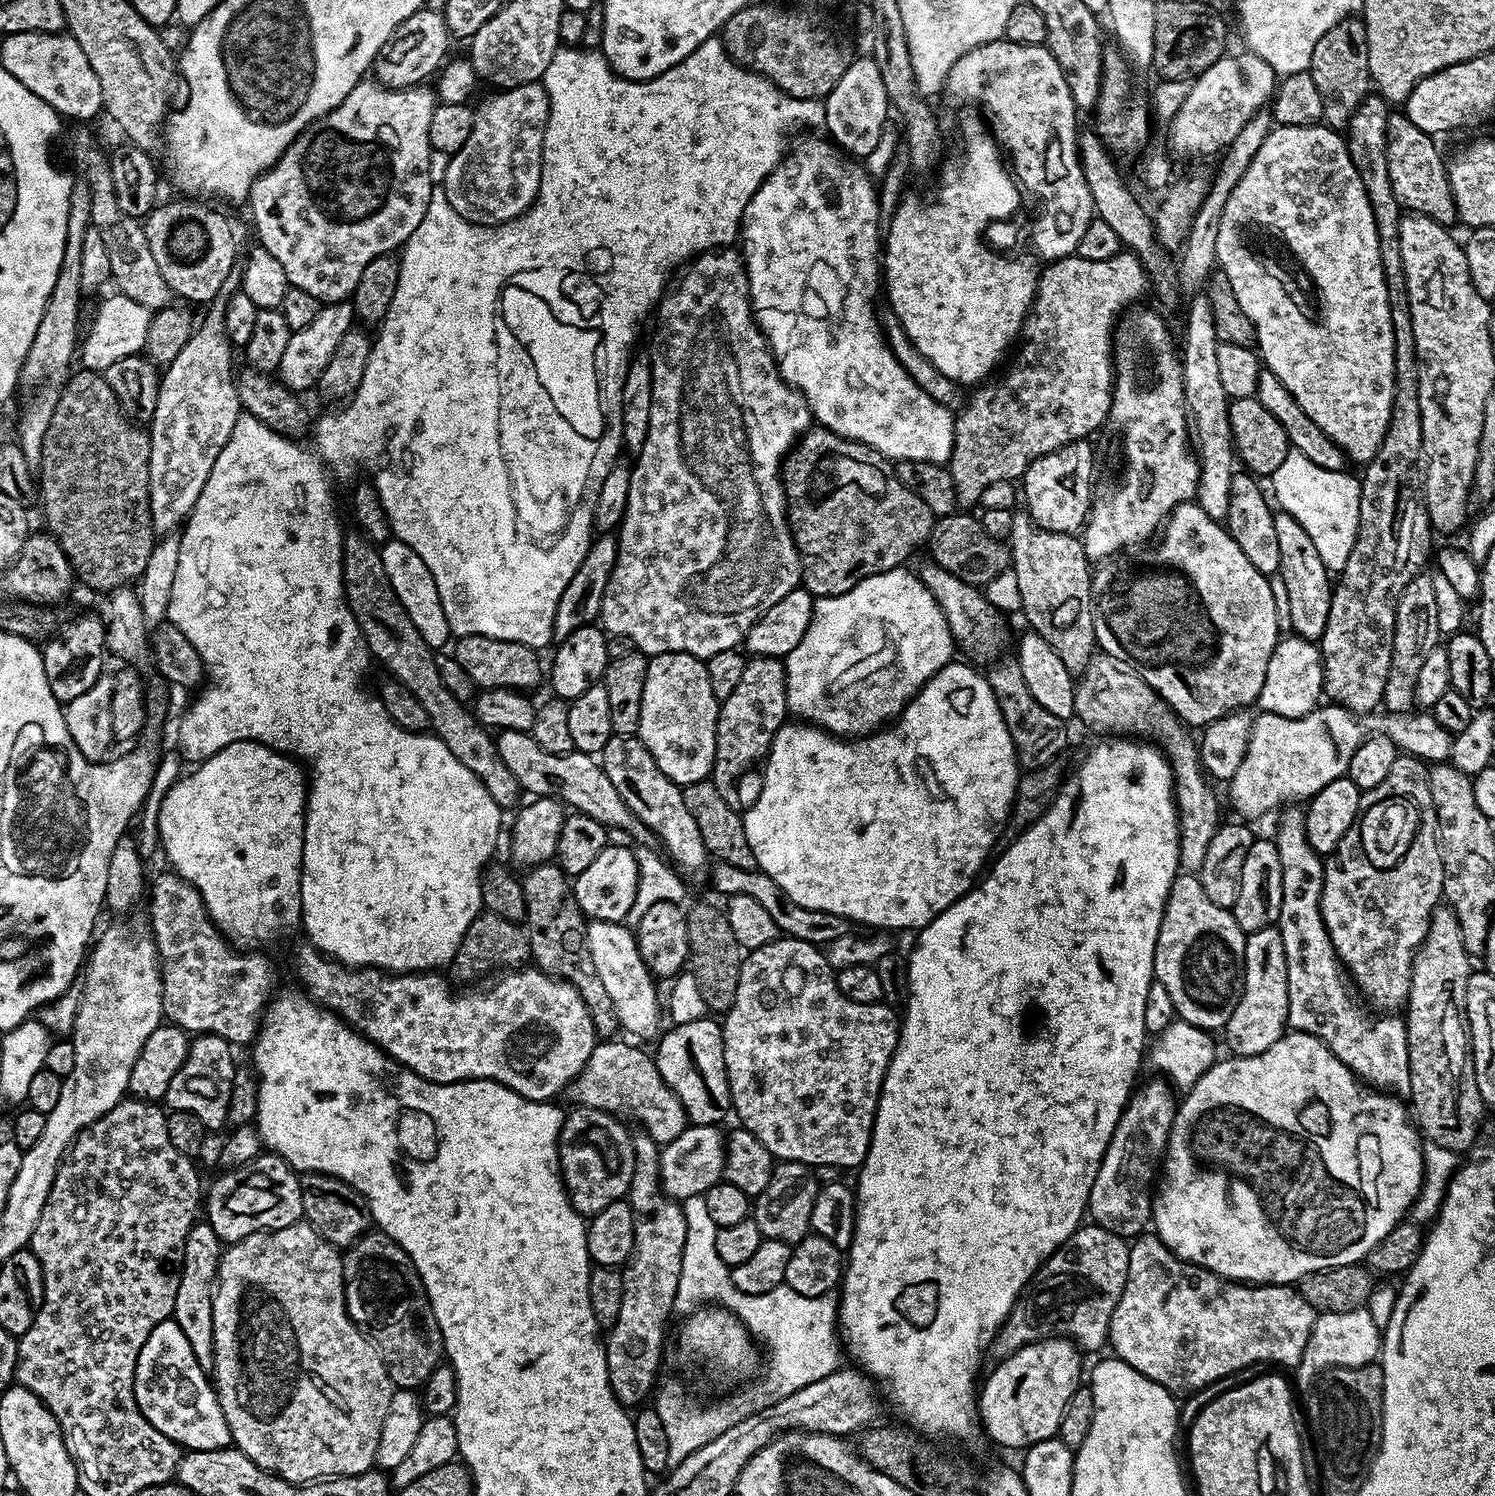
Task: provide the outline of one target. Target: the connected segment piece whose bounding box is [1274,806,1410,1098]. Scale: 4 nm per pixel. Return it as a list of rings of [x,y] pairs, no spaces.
[[[1288,806],[1279,813],[1280,825],[1274,833],[1282,862],[1282,910],[1278,927],[1286,950],[1288,1028],[1321,1040],[1365,1085],[1397,1098],[1407,1098],[1410,1094],[1408,1025],[1396,1014],[1373,1014],[1354,995],[1320,913],[1324,860],[1308,841],[1305,809],[1296,807],[1300,806]]]

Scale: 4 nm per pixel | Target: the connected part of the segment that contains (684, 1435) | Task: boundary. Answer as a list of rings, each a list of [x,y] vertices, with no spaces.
[[[692,1195],[690,1198],[682,1202],[681,1208],[684,1215],[686,1216],[686,1243],[683,1246],[682,1254],[682,1267],[681,1267],[681,1277],[678,1278],[678,1289],[674,1298],[673,1313],[679,1317],[685,1317],[689,1313],[696,1311],[697,1308],[701,1307],[703,1304],[715,1304],[719,1307],[723,1307],[728,1311],[735,1314],[740,1321],[747,1326],[747,1330],[753,1336],[753,1339],[756,1339],[765,1349],[770,1349],[770,1364],[761,1371],[761,1374],[754,1380],[751,1381],[746,1387],[737,1389],[734,1394],[730,1394],[724,1397],[722,1400],[706,1404],[703,1407],[700,1407],[696,1404],[688,1404],[688,1398],[684,1394],[681,1386],[674,1380],[664,1381],[657,1387],[657,1390],[654,1394],[654,1399],[652,1406],[655,1408],[658,1418],[662,1421],[662,1426],[665,1427],[666,1438],[669,1440],[669,1457],[667,1458],[667,1464],[670,1468],[676,1467],[677,1464],[683,1461],[683,1459],[688,1458],[695,1450],[701,1449],[702,1446],[706,1445],[708,1442],[712,1442],[714,1438],[718,1438],[719,1435],[724,1434],[726,1430],[730,1430],[731,1426],[736,1426],[738,1422],[742,1422],[743,1418],[746,1418],[752,1415],[753,1412],[760,1411],[764,1407],[768,1407],[775,1400],[780,1400],[782,1398],[789,1397],[790,1394],[794,1393],[795,1390],[801,1389],[804,1386],[810,1385],[812,1382],[818,1381],[819,1378],[824,1378],[826,1375],[835,1372],[836,1369],[841,1367],[842,1360],[840,1360],[840,1352],[842,1356],[842,1348],[840,1345],[840,1338],[838,1335],[838,1317],[839,1317],[839,1299],[837,1295],[832,1292],[827,1292],[826,1294],[820,1295],[804,1295],[798,1293],[796,1290],[789,1288],[788,1284],[779,1284],[778,1287],[774,1287],[773,1290],[768,1290],[764,1294],[746,1294],[745,1291],[738,1290],[733,1284],[731,1269],[727,1264],[722,1262],[722,1258],[718,1257],[718,1250],[715,1249],[715,1239],[717,1238],[718,1227],[714,1222],[713,1218],[707,1213],[706,1202],[703,1196]]]

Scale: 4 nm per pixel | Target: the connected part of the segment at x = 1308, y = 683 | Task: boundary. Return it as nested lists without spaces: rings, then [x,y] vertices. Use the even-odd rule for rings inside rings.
[[[1295,634],[1289,637],[1277,641],[1266,670],[1266,682],[1263,683],[1256,706],[1260,712],[1281,714],[1286,718],[1304,717],[1321,701],[1324,668],[1321,666],[1319,647],[1313,641]]]

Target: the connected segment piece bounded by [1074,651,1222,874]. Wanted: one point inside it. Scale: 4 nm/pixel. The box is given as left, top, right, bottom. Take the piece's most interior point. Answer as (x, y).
(1109, 694)

